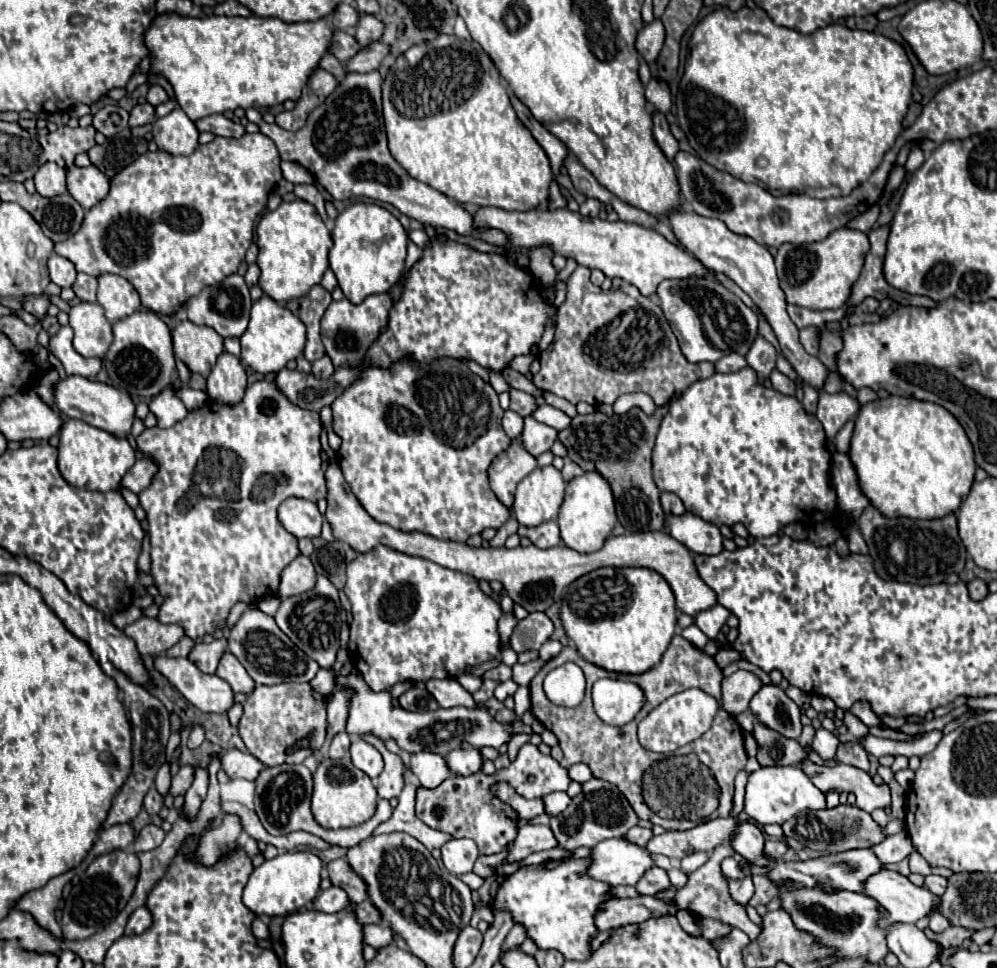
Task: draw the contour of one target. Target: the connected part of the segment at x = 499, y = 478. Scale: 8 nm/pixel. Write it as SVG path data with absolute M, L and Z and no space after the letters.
M512 441L512 445L492 461L488 469L490 489L494 491L498 501L506 505L510 511L516 485L536 467L536 459L522 447L520 441Z

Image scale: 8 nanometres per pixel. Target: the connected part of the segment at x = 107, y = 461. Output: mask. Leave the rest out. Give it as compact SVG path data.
M66 419L58 435L58 469L60 475L74 487L90 491L118 489L120 479L136 461L136 451L130 447L128 441L120 441L120 437L112 437L112 433L104 433L104 429L96 429L84 421Z

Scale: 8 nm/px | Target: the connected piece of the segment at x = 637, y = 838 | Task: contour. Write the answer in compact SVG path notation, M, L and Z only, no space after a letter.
M630 829L630 831L624 835L626 841L632 841L634 845L640 845L640 847L644 847L650 837L652 837L652 831L650 831L650 829Z

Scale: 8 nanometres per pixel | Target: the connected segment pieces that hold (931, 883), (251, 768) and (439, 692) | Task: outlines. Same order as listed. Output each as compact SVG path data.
M926 875L924 877L924 883L926 883L926 887L934 893L934 895L942 895L944 891L946 891L946 879L944 877L940 877L940 875Z
M238 749L226 751L220 757L220 761L222 761L222 769L226 771L226 775L230 779L250 779L250 781L254 781L264 767L254 755L246 753L246 751L238 751Z
M454 677L426 681L426 689L436 697L440 707L458 707L458 705L468 707L468 709L478 707L472 695Z

